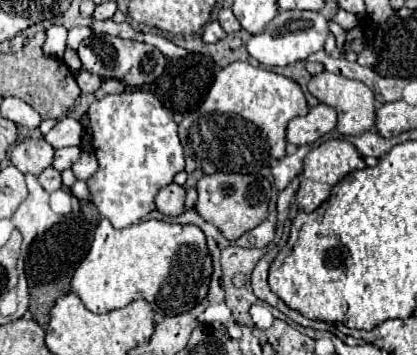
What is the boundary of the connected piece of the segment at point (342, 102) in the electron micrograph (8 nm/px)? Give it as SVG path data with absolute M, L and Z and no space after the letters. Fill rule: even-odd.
M323 71L323 73L315 75L315 77L309 81L307 89L309 89L309 93L315 95L321 103L337 109L337 115L339 115L337 131L339 131L341 135L361 135L361 133L369 131L369 129L375 125L375 95L373 95L373 91L371 91L367 85L363 85L361 81L347 79L347 77L341 77L341 75Z

